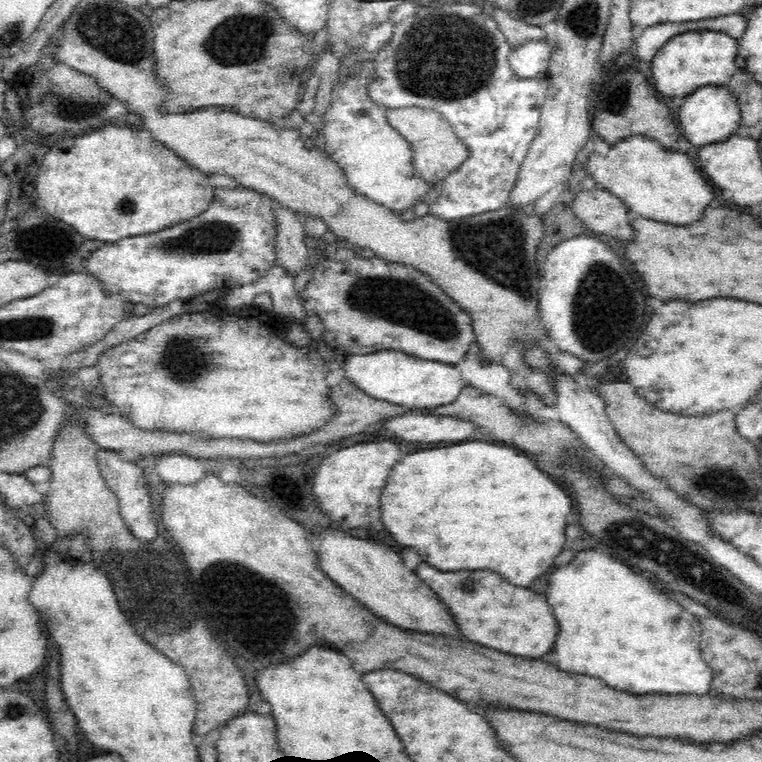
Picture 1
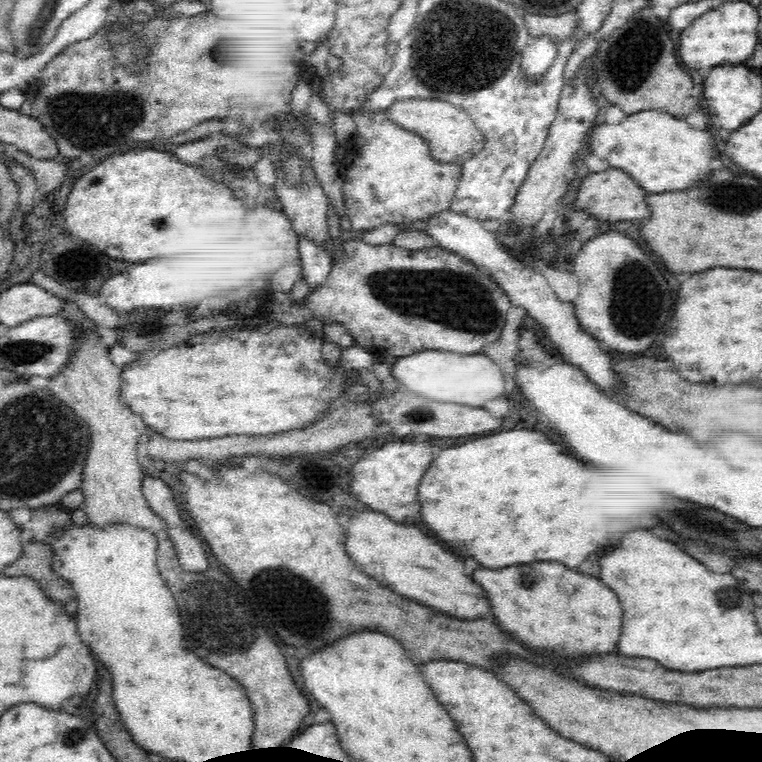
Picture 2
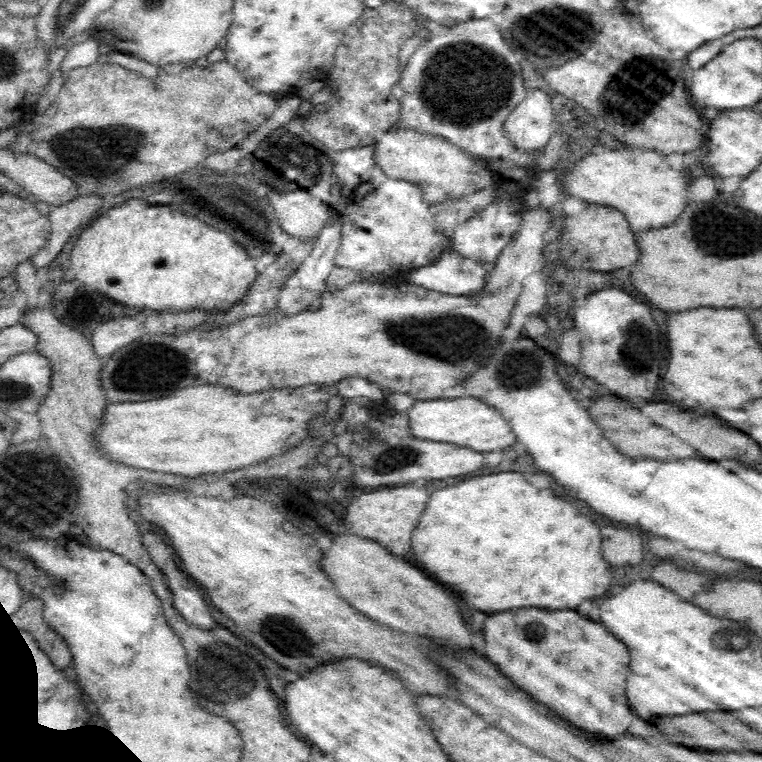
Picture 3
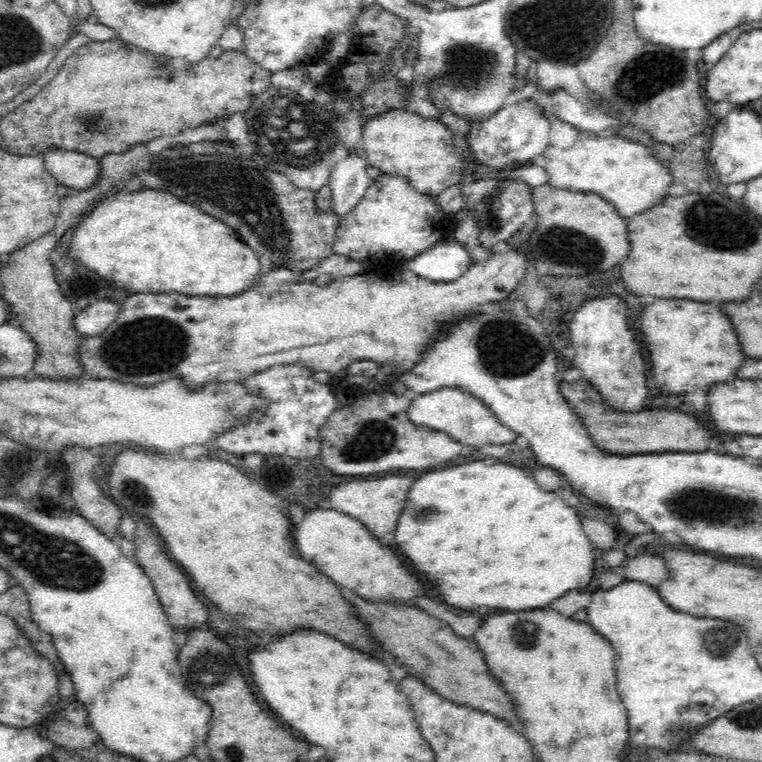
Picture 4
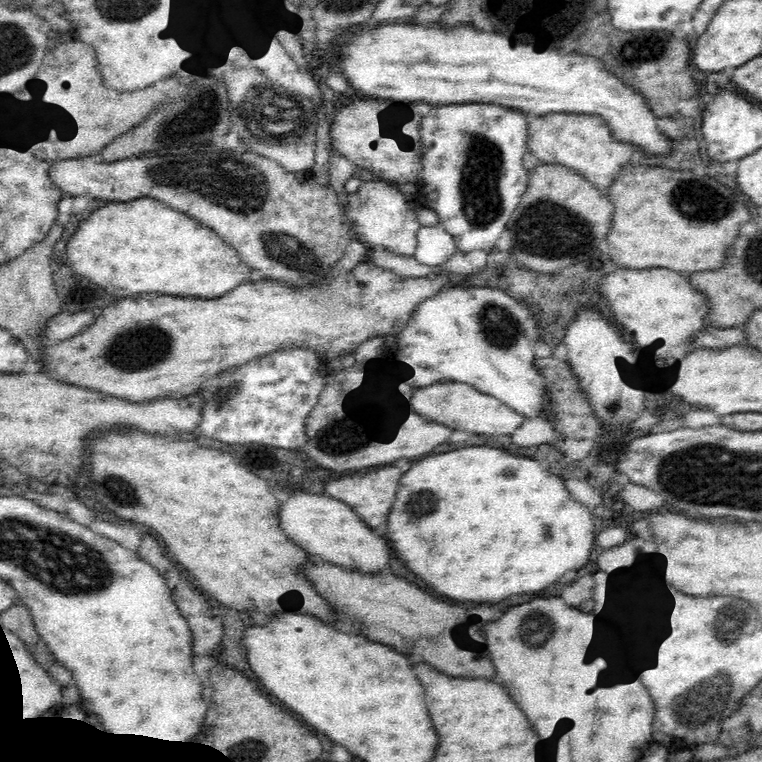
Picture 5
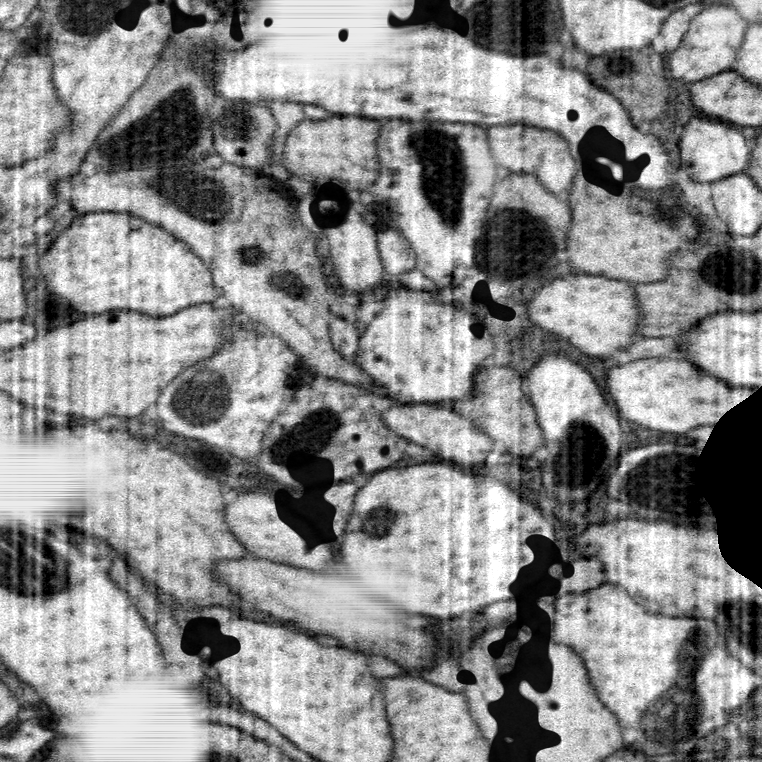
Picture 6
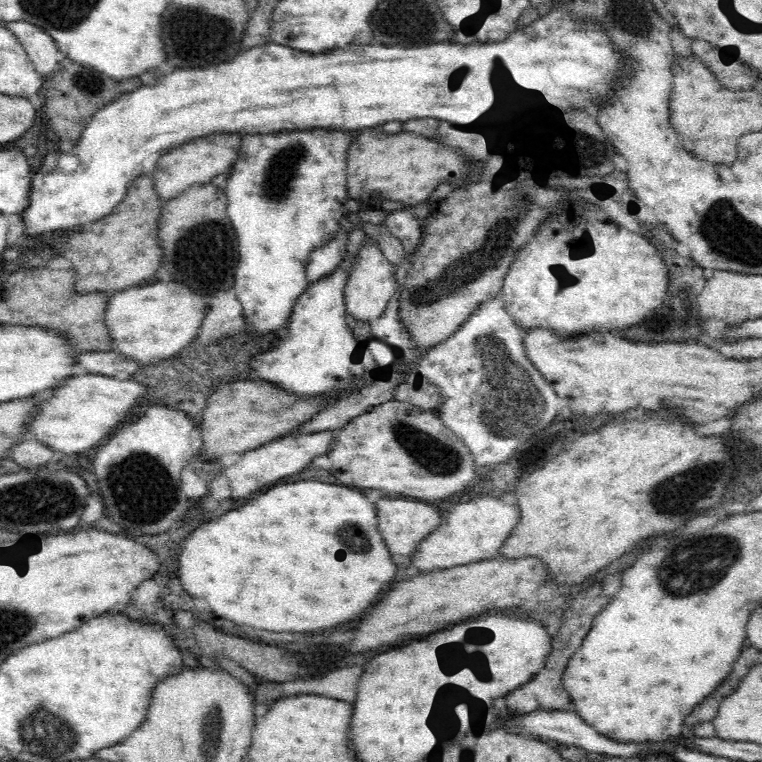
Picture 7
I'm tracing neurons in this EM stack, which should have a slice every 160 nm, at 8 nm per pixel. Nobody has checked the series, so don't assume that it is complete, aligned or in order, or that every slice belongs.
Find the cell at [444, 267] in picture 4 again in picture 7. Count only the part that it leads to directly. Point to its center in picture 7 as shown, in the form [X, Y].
[322, 261]

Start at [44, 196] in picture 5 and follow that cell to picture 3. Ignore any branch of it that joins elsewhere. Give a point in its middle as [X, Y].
[7, 229]

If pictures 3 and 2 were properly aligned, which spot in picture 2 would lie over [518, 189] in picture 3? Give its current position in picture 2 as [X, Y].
[516, 149]

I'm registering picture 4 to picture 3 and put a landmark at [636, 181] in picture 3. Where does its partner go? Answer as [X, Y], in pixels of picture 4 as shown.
[637, 173]

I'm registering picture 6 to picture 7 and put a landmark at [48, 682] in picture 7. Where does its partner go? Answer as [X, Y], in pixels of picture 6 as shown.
[676, 663]

